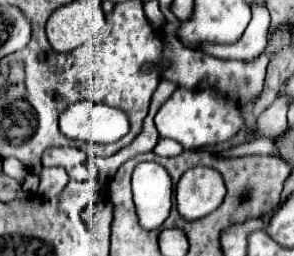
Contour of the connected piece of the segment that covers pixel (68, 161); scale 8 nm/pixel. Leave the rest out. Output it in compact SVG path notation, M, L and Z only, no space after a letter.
M48 148L42 156L44 166L60 166L70 172L76 164L82 164L88 160L88 154L80 148Z

